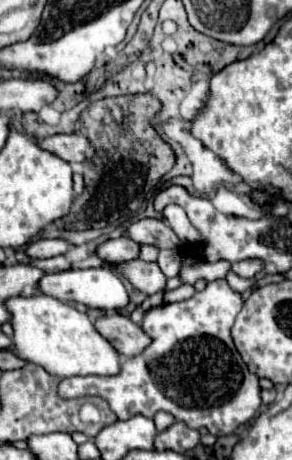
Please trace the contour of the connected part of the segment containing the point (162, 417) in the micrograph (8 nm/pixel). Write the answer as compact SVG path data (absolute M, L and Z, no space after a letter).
M157 412L155 414L155 418L153 418L153 422L155 422L155 426L157 426L157 430L161 432L161 430L167 430L171 424L175 424L177 420L169 414L169 412Z

